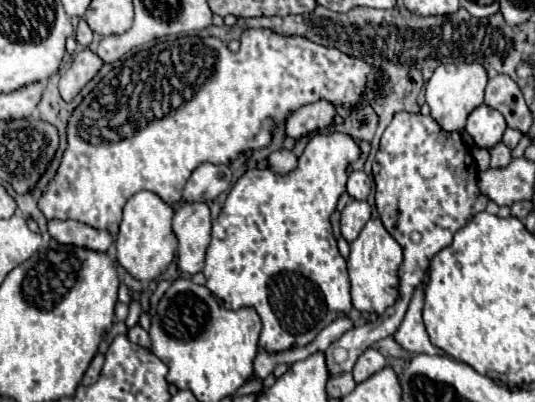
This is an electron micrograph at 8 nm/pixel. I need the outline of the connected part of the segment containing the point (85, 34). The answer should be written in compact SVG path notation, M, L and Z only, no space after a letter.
M80 20L78 28L76 28L76 40L78 40L78 44L84 46L84 48L88 48L90 42L92 42L92 30L88 28L88 24L86 24L84 20Z

